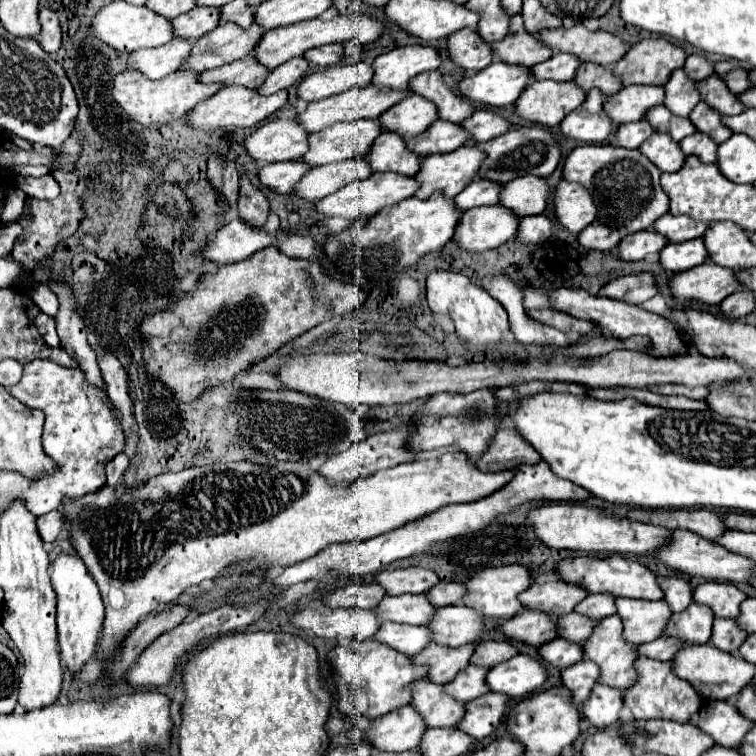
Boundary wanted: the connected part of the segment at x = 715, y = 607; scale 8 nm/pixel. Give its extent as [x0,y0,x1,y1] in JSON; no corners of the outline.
[694,581,746,619]

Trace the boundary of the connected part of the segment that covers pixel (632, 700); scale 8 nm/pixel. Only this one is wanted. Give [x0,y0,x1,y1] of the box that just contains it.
[626,657,702,721]

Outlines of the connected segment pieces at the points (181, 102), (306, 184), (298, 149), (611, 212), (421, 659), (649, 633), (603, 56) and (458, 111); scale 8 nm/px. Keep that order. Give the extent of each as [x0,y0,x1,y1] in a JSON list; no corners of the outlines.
[[112,69,224,125],[296,159,374,199],[246,119,310,163],[564,145,670,235],[412,643,474,683],[616,599,672,645],[540,23,630,65],[410,71,474,123]]

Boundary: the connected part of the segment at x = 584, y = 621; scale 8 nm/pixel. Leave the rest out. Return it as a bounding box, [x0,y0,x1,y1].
[558,611,598,643]

